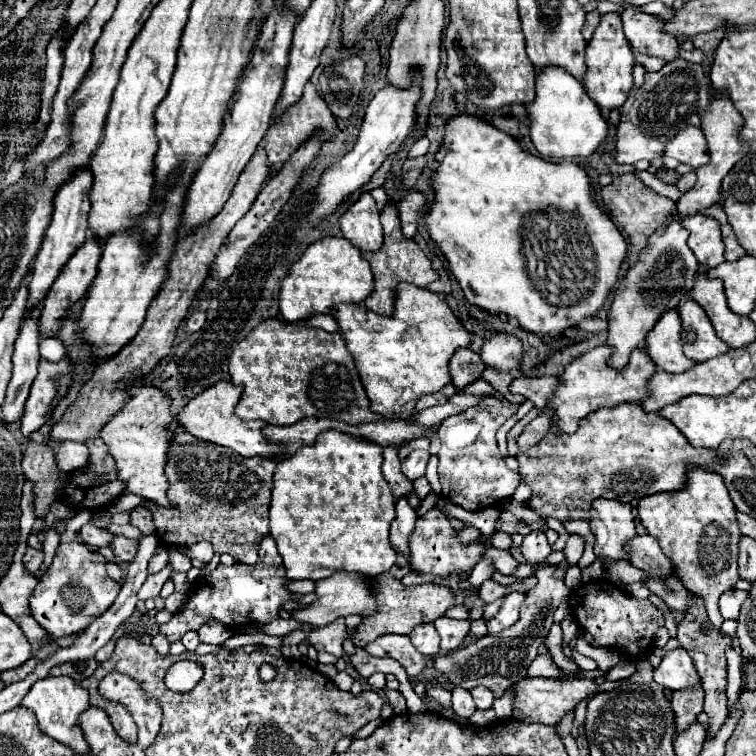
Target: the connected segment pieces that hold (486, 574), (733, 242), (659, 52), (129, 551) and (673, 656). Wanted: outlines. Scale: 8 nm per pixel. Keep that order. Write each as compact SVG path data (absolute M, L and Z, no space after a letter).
M481 560L473 568L468 580L460 583L460 589L479 589L484 581L491 579L494 572L495 568L489 560Z
M722 226L722 240L724 240L724 246L726 246L726 260L736 260L736 258L742 258L746 252L742 250L736 234L730 230L730 226Z
M624 2L624 10L620 12L624 34L634 52L660 56L666 62L678 56L678 42L672 34L664 32L664 20L654 14L646 14L638 10L638 6Z
M114 536L110 542L110 550L114 552L116 562L130 562L132 554L136 554L136 540L130 540L124 536Z
M674 648L664 654L660 666L654 670L654 680L670 690L682 690L700 682L694 662L684 648Z

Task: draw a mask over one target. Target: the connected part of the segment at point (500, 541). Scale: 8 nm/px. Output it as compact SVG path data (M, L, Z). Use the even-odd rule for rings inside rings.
M494 532L492 536L492 546L500 548L500 550L508 550L512 546L512 538L506 532Z

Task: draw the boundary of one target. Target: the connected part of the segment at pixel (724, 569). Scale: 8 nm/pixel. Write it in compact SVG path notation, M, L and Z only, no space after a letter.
M690 466L684 488L644 496L638 502L638 516L646 532L656 536L662 550L668 552L686 588L704 600L712 626L720 628L724 618L718 612L718 598L722 592L734 588L740 578L736 554L742 536L736 522L736 508L722 476L700 466Z

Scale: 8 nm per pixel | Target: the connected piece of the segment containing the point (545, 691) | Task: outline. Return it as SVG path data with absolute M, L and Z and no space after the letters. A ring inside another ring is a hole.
M522 678L518 684L512 686L512 694L514 694L512 718L520 722L538 722L538 724L554 726L556 722L560 722L564 712L572 710L574 706L578 706L578 702L592 696L594 692L598 692L598 686L592 680L556 682L550 678Z

